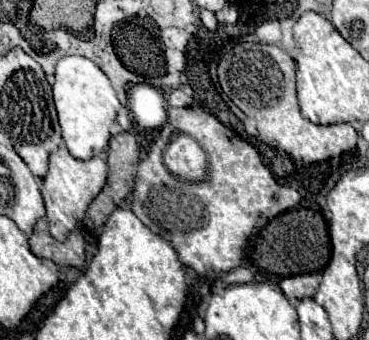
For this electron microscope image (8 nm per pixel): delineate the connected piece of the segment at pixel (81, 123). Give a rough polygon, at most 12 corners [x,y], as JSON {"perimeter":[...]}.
{"perimeter":[[59,59],[55,107],[75,159],[105,157],[119,99],[91,59]]}

